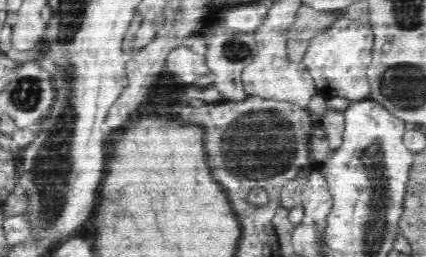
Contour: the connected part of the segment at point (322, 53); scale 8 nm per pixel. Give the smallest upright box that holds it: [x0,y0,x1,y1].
[303,19,373,101]

